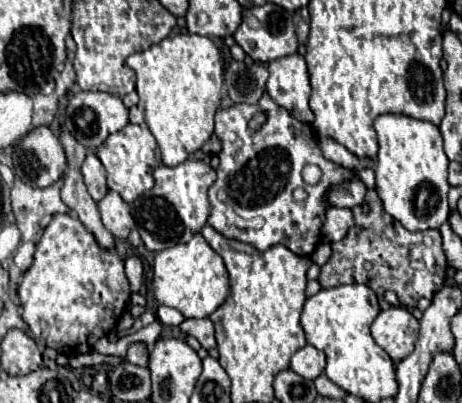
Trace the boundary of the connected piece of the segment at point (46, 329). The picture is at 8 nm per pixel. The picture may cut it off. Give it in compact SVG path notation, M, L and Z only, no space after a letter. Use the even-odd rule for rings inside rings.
M69 213L53 215L53 221L43 231L35 259L31 267L23 273L23 281L17 289L21 307L23 307L23 321L29 325L29 331L37 341L47 343L47 347L57 349L59 353L73 357L79 353L87 353L93 349L99 337L105 337L125 313L127 299L131 295L127 275L123 273L123 263L117 251L105 251L97 245L93 235L81 227L81 221Z

